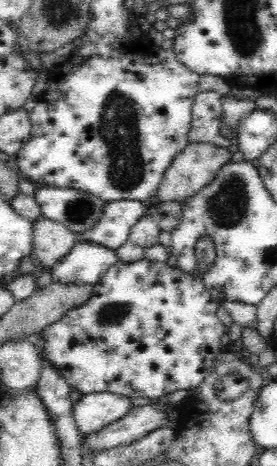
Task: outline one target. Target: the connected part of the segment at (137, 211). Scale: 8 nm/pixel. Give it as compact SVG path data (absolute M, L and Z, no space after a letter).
M114 201L103 206L99 221L84 233L76 234L76 241L99 243L116 251L128 240L129 229L149 210L140 201Z

